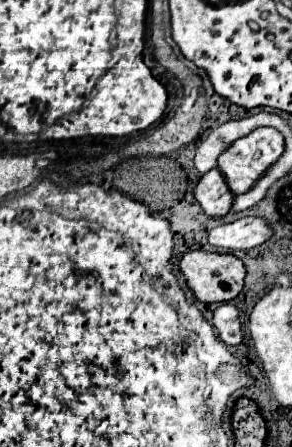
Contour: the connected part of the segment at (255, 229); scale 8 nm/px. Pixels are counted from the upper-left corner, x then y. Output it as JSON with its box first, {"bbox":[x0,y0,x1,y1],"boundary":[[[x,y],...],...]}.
{"bbox":[209,216,271,250],"boundary":[[[245,216],[235,222],[217,226],[209,232],[209,244],[225,250],[249,250],[263,244],[271,236],[271,230],[263,218]]]}

